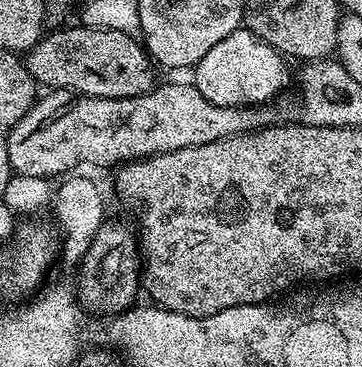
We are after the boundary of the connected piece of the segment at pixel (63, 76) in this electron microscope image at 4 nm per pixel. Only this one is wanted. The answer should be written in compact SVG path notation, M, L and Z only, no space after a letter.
M78 27L79 29L59 29L56 33L48 32L38 41L32 49L26 50L25 60L27 63L27 70L29 75L33 75L33 79L40 85L48 85L46 88L51 91L68 91L72 89L75 95L82 95L85 97L104 97L105 99L125 99L133 95L141 95L147 93L157 85L155 79L156 66L153 64L146 48L132 34L125 31L113 31L112 29L92 29L90 27Z

